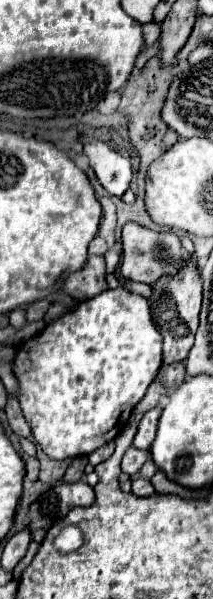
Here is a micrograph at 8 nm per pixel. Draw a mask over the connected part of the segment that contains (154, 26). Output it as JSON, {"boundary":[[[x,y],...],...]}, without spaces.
{"boundary":[[[148,22],[144,24],[144,38],[146,38],[146,44],[154,44],[160,36],[160,24],[158,22]]]}

